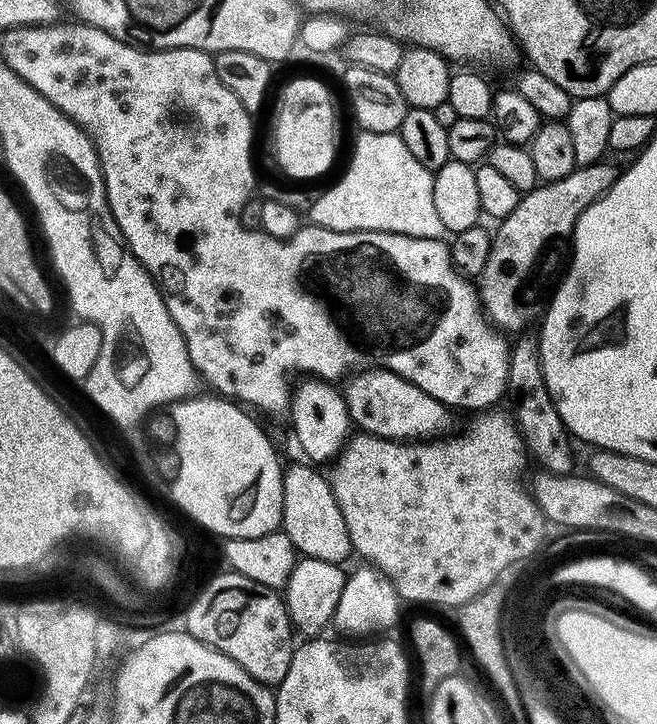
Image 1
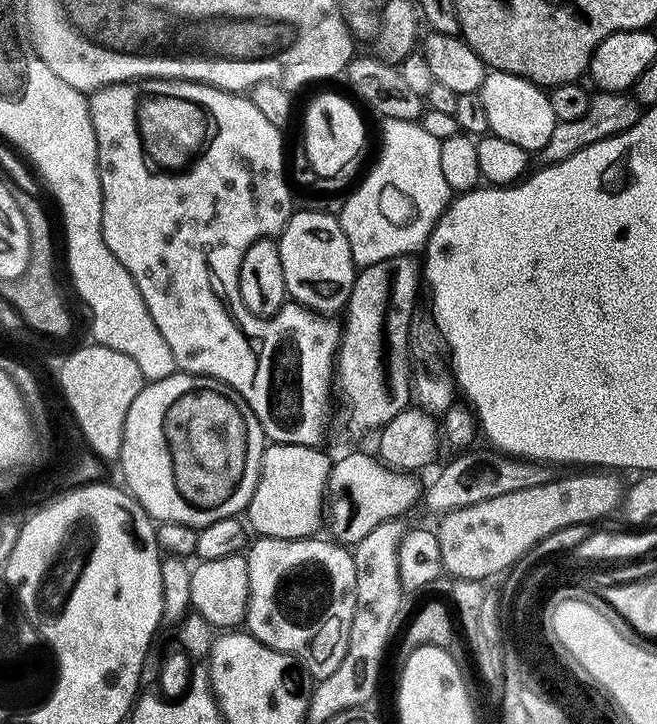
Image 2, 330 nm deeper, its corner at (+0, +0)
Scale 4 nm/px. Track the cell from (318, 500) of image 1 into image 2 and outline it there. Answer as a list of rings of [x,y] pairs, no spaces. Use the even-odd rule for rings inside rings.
[[[269,443],[262,454],[260,477],[254,486],[254,494],[246,509],[246,524],[257,537],[269,536],[283,540],[307,540],[317,535],[322,528],[322,505],[324,484],[333,466],[333,461],[323,452],[323,447],[302,446],[301,444]]]

